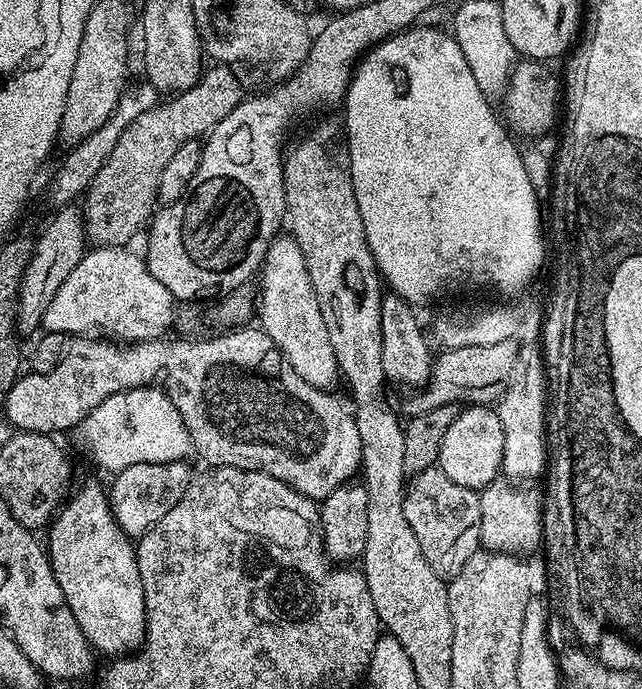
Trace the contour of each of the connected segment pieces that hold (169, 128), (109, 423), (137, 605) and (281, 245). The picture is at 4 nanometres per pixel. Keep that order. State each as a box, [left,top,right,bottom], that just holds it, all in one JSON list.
[[82,64,246,248],[74,386,192,474],[46,484,144,653],[258,234,341,390]]

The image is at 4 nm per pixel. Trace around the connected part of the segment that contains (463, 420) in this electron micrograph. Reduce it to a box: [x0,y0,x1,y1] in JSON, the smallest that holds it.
[438,407,503,490]

